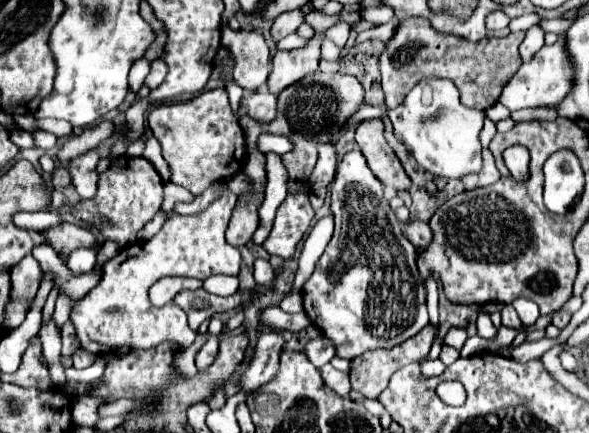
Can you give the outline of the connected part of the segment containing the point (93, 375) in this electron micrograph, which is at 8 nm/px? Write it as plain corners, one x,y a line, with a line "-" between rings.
97,358
89,368
85,370
75,370
75,368
69,368
65,374
67,374
67,380
79,380
79,382
93,382
97,378
101,378
105,370
105,358

